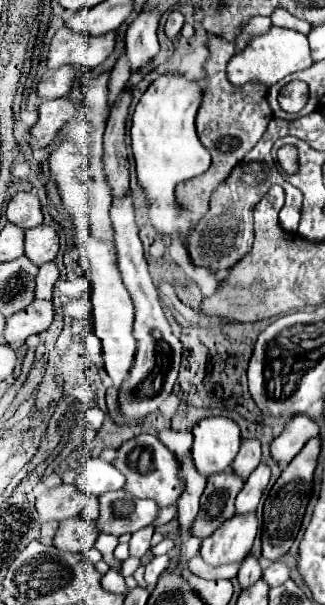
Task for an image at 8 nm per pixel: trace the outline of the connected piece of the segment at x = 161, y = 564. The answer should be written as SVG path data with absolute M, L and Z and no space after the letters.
M161 555L161 557L153 557L153 559L145 565L145 583L147 583L149 589L157 585L157 579L159 579L159 575L167 569L167 563L169 563L169 557L167 557L167 555Z

